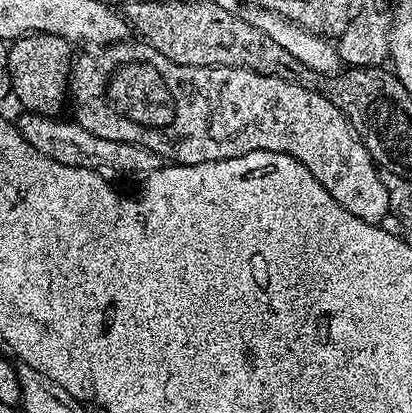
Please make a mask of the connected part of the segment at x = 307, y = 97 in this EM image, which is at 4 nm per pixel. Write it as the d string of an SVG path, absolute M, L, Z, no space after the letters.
M120 42L110 46L100 47L98 50L87 50L84 56L76 55L71 65L71 79L69 81L69 96L73 101L75 99L75 113L73 119L75 123L85 126L97 138L113 138L117 142L129 142L130 144L140 144L149 150L153 150L158 156L163 157L164 161L174 162L179 166L201 166L206 160L234 160L241 158L250 152L280 152L281 154L290 154L349 210L357 218L361 218L370 224L379 224L387 213L391 212L389 206L389 194L387 188L383 185L383 177L375 160L370 156L369 150L362 144L361 138L355 132L353 126L347 120L345 114L329 102L329 98L322 92L314 92L305 86L295 82L285 82L281 78L272 76L262 76L253 70L241 70L240 68L206 68L205 66L181 66L177 62L169 62L165 54L161 54L156 48L152 48L146 42L131 44L132 42Z

